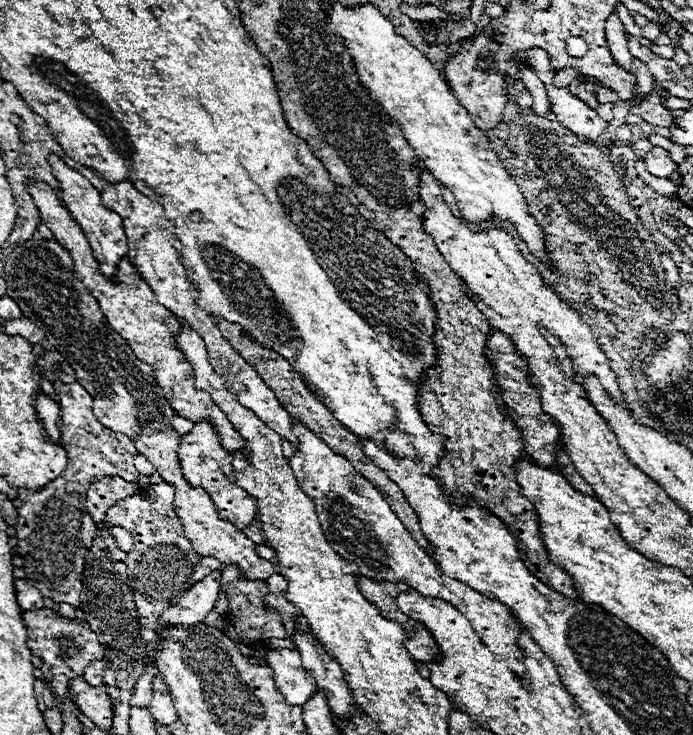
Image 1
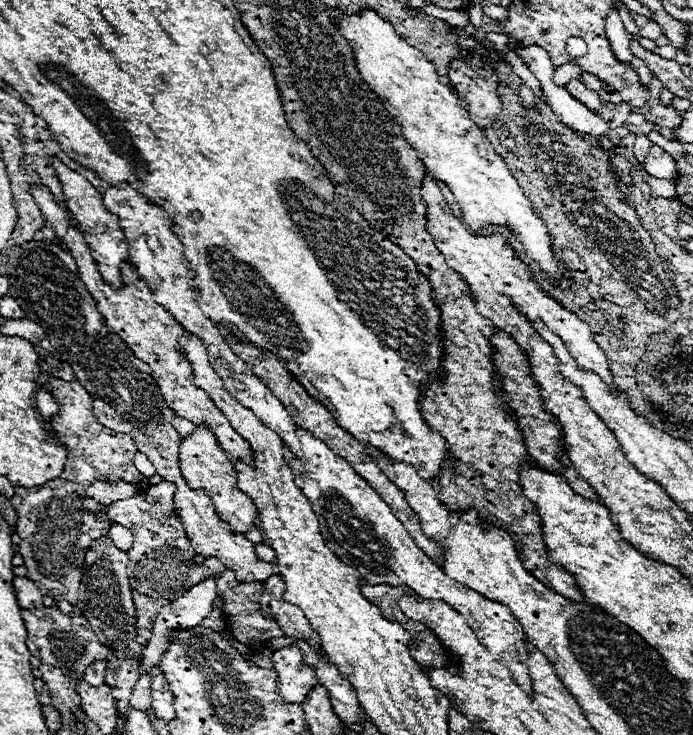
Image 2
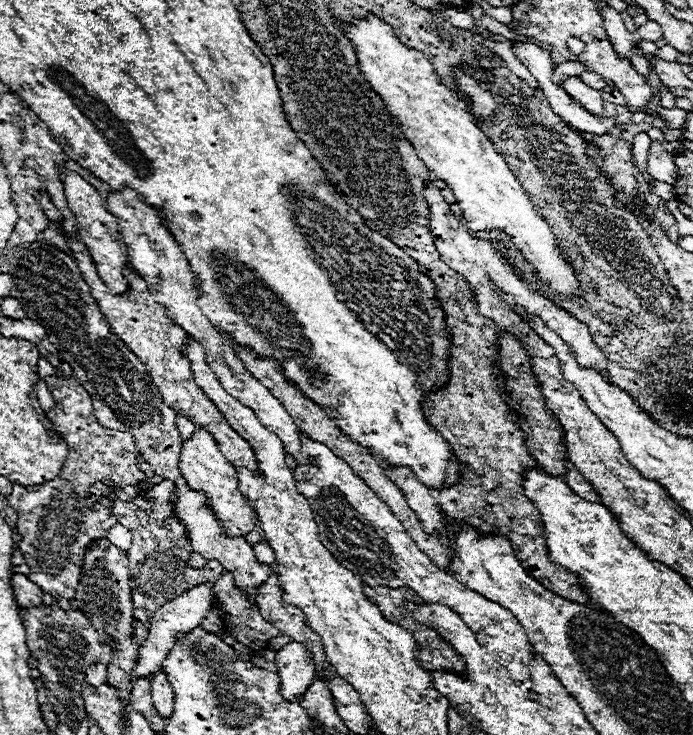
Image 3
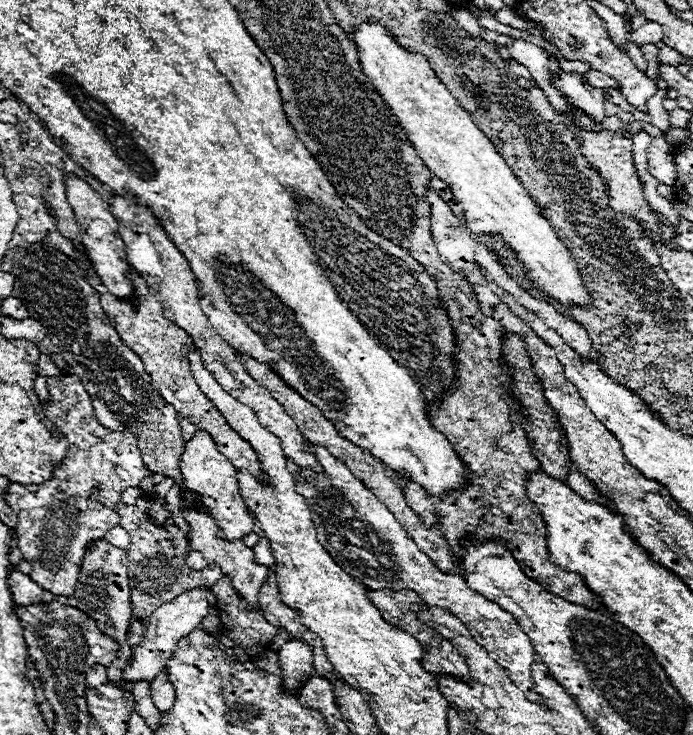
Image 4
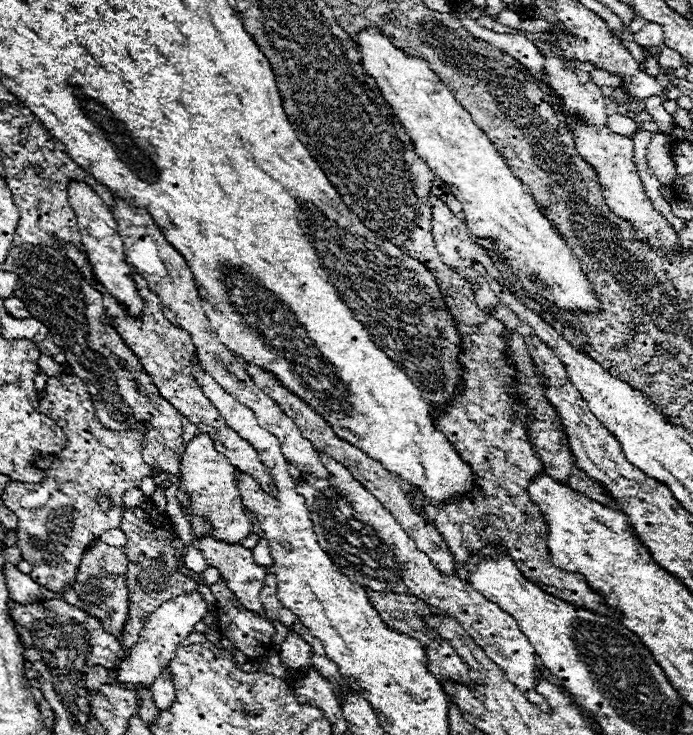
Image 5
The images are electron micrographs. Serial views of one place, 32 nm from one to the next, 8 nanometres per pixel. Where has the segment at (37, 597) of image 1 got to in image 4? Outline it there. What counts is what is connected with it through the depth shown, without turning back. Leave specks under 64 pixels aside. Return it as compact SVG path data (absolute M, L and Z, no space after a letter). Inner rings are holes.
M10 566L8 582L10 582L10 588L14 592L12 598L14 598L16 604L26 606L26 604L40 604L42 602L42 598L40 598L42 588L36 582L32 582L26 574L22 574L18 570L12 570L12 566Z

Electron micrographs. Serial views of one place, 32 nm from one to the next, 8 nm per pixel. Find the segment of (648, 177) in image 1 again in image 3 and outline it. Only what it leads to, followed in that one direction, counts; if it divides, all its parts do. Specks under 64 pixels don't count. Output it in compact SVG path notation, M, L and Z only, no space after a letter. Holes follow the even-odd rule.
M654 180L653 187L655 193L666 201L672 200L672 198L677 197L675 189L671 184Z

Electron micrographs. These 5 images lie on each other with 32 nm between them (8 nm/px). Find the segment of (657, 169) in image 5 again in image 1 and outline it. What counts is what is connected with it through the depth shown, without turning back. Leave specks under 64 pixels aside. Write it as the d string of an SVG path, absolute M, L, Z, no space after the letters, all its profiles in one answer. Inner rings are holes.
M654 146L646 156L646 168L650 174L654 174L658 178L668 178L676 170L676 164L670 158L668 150Z

